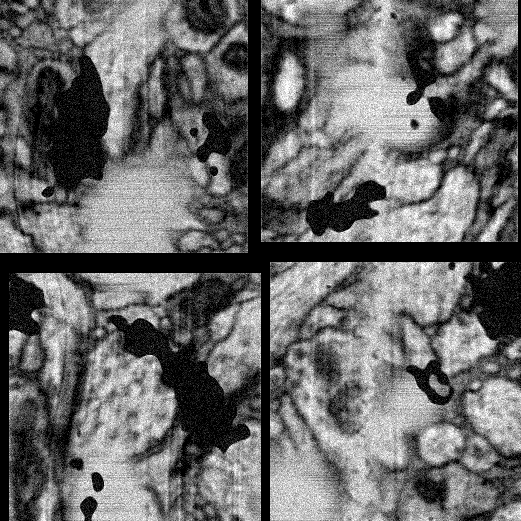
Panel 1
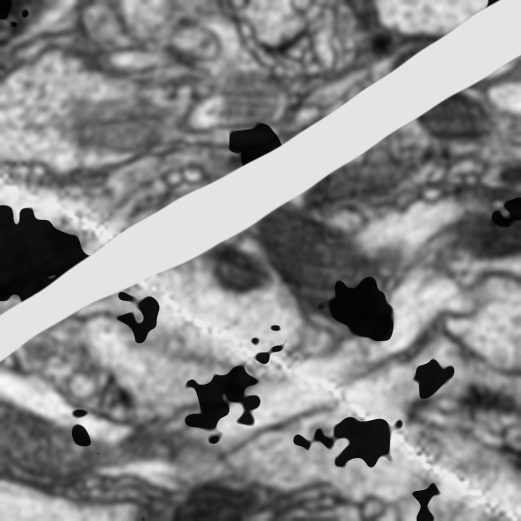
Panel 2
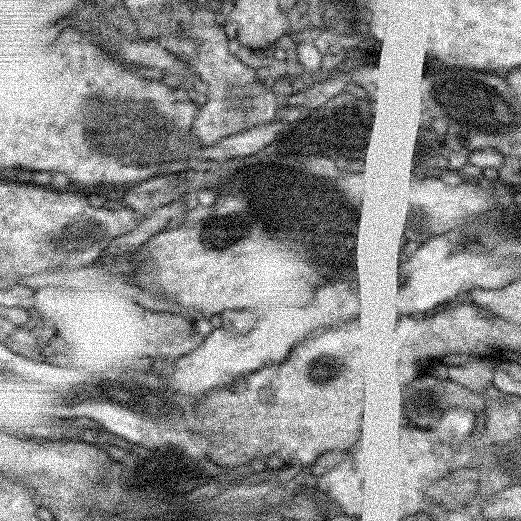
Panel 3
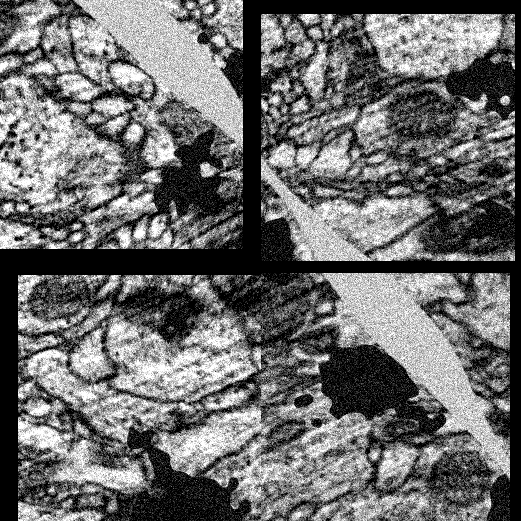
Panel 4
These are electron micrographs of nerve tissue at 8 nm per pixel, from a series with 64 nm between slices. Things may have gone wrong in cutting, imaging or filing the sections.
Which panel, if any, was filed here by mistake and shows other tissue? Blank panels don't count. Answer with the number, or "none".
1

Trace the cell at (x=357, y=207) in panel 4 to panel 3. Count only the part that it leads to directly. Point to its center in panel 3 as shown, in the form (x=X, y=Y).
(x=426, y=206)

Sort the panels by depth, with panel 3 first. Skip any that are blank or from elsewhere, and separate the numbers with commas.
3, 2, 4

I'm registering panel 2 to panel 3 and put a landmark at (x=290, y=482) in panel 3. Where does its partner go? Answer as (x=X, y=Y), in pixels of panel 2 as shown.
(x=343, y=515)

